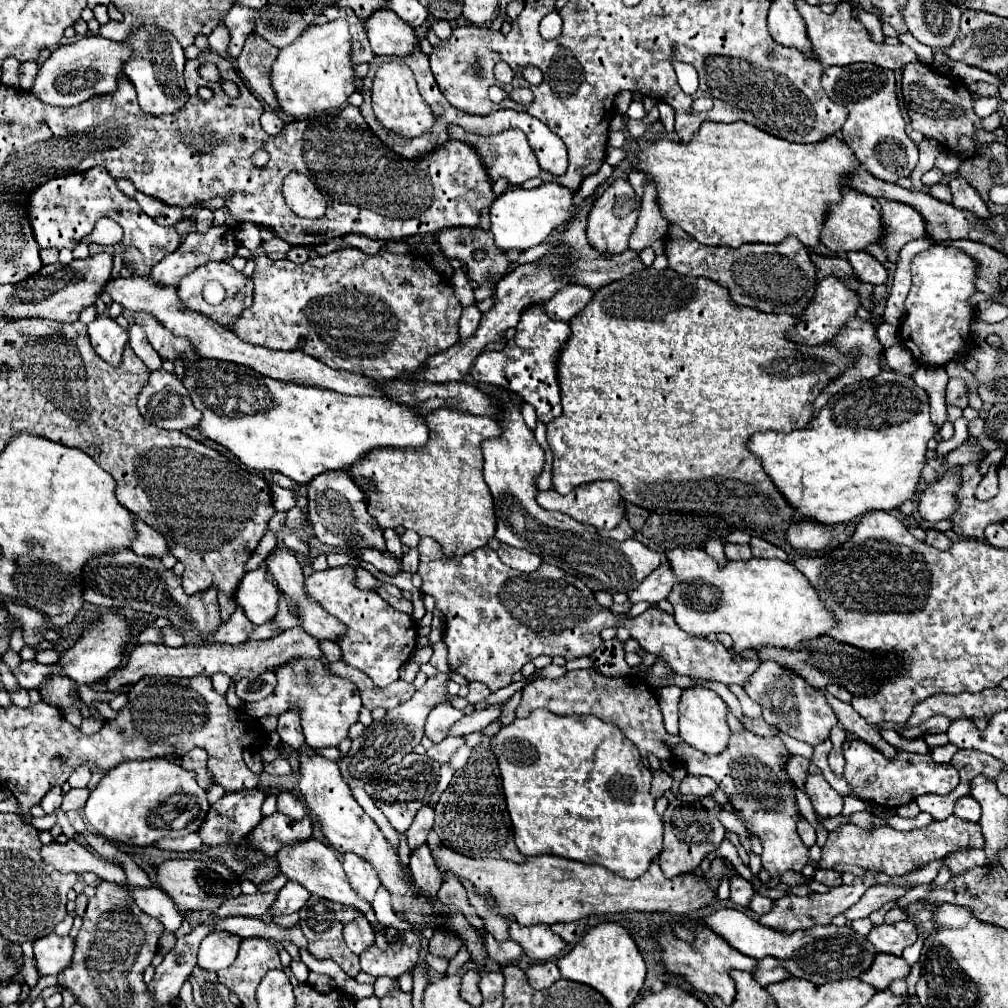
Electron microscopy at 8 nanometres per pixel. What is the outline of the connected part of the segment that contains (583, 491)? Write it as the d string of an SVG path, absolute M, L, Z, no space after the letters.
M594 481L594 483L586 483L586 485L576 487L568 495L560 495L554 489L548 489L548 491L542 491L536 499L538 499L540 507L552 509L552 511L562 511L562 513L570 515L572 519L576 519L580 523L594 525L596 529L614 529L622 519L626 519L624 499L620 495L620 485L616 481Z

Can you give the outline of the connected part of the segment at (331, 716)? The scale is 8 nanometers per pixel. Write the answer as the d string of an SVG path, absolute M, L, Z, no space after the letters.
M296 659L292 663L286 663L280 671L276 671L276 677L278 677L278 685L274 695L256 703L246 703L248 715L260 719L262 715L270 715L270 713L282 715L288 709L300 711L304 737L312 749L338 747L340 741L348 737L348 729L358 721L358 713L362 709L358 687L352 681L332 675L322 661L306 661L306 659Z

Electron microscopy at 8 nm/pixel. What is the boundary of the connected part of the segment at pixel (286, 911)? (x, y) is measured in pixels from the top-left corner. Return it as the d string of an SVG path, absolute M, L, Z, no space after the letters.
M288 881L280 891L276 901L272 903L272 907L268 907L268 915L290 915L290 913L298 913L300 907L308 901L310 893L300 887L300 883L296 881Z

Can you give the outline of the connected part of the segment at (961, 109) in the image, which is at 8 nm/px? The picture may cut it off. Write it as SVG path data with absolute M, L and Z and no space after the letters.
M920 61L908 63L902 71L902 97L906 103L906 111L910 117L910 123L916 131L920 131L928 139L936 139L940 145L954 149L958 145L958 139L962 135L976 139L976 131L996 131L1002 121L998 113L992 113L990 117L978 117L974 113L974 99L966 85L962 85L954 77L944 77L930 65L924 65Z

